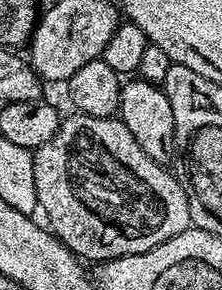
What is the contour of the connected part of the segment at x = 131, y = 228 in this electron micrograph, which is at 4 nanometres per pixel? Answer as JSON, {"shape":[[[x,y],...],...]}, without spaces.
{"shape":[[[80,112],[73,116],[59,124],[56,135],[52,135],[48,143],[33,150],[36,187],[32,197],[38,200],[50,232],[59,237],[75,257],[105,263],[114,257],[148,251],[191,228],[188,199],[177,176],[171,170],[169,173],[163,162],[146,154],[121,119],[89,117]]]}

